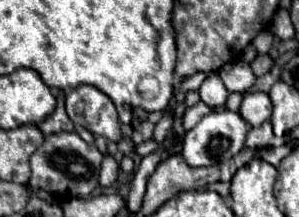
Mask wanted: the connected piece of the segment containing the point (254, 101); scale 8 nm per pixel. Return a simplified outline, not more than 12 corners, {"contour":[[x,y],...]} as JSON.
{"contour":[[248,93],[240,115],[258,127],[272,115],[268,93]]}

